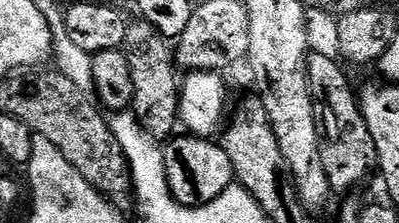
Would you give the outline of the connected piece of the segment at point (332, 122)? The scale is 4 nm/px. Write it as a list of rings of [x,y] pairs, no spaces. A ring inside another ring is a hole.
[[[311,52],[306,58],[306,78],[310,84],[310,94],[314,100],[314,118],[318,128],[320,141],[320,163],[324,163],[324,175],[328,175],[328,183],[335,194],[349,194],[370,172],[375,172],[378,163],[376,143],[372,139],[372,131],[368,131],[368,123],[364,123],[364,115],[360,104],[359,94],[354,93],[343,66],[337,60],[333,61],[326,53]]]

